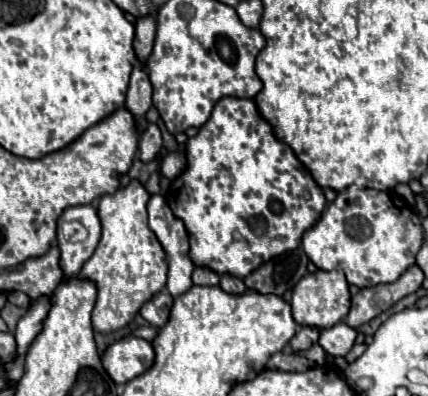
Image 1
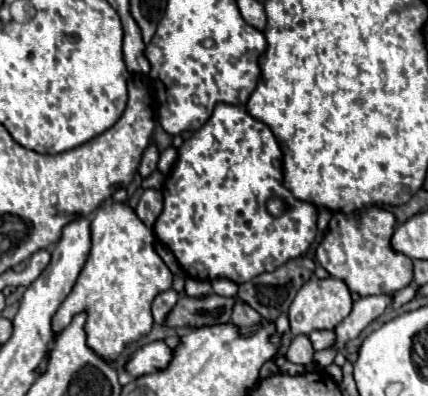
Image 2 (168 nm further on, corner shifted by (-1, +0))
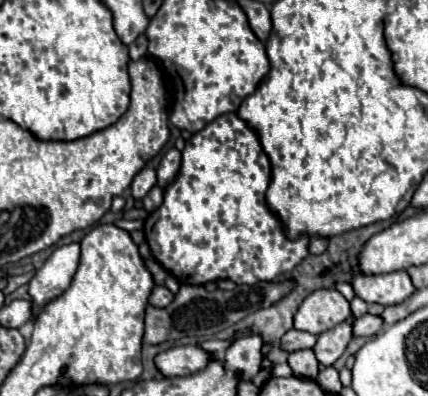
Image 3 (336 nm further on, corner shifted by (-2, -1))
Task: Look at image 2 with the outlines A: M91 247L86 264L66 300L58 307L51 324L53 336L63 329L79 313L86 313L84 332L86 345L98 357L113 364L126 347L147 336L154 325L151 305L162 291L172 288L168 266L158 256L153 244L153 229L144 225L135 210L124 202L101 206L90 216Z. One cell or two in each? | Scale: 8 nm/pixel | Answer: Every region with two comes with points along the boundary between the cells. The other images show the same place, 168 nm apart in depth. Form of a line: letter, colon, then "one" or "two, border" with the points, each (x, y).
A: one

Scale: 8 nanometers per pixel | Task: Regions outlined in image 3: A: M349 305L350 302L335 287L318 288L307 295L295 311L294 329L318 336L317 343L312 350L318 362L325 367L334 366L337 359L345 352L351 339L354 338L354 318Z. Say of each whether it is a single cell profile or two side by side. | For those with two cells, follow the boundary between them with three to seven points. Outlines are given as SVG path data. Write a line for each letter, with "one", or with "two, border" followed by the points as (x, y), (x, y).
A: two, border (351, 317), (334, 326), (317, 335)

